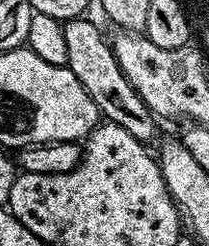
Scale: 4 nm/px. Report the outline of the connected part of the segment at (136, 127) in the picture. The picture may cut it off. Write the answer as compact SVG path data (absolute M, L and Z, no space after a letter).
M85 16L73 17L64 24L64 39L68 46L68 68L74 72L76 79L88 91L92 103L96 103L99 114L109 124L124 127L128 135L138 141L150 143L154 137L155 114L151 113L144 99L128 83L120 63L116 59L111 42Z

